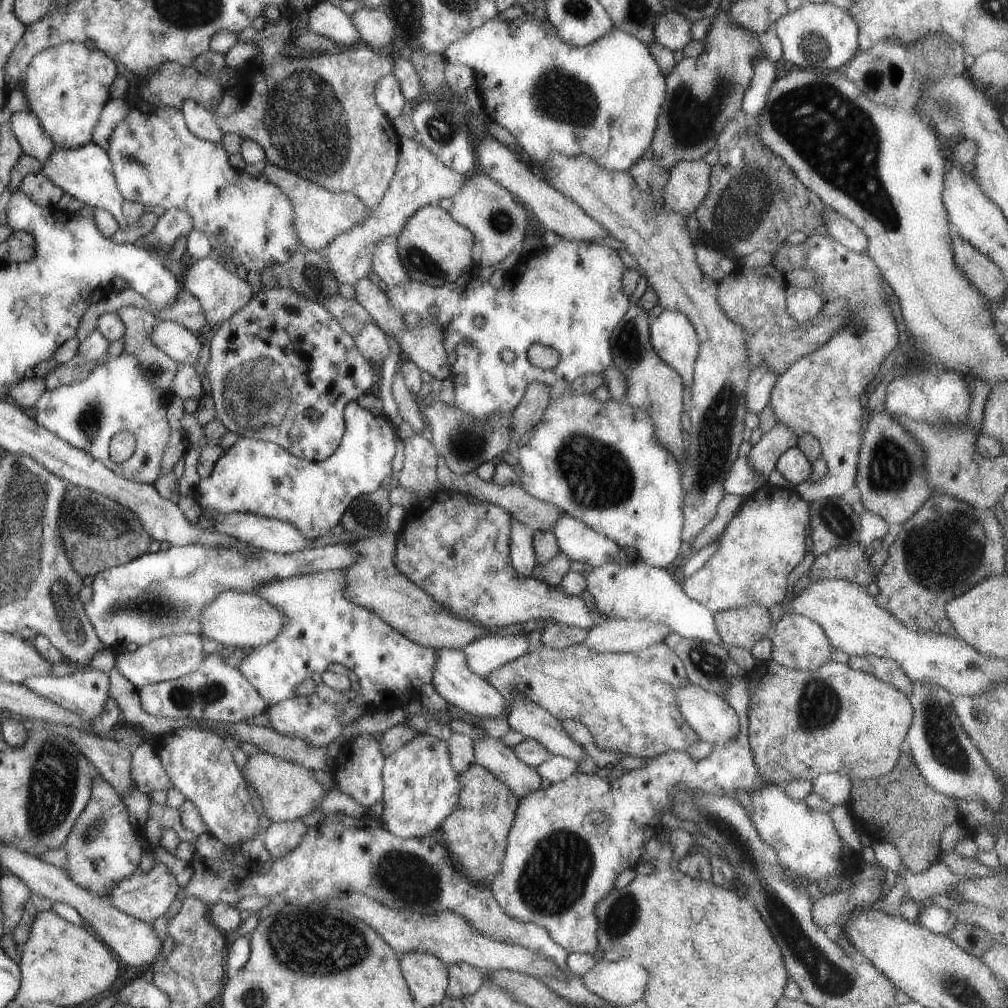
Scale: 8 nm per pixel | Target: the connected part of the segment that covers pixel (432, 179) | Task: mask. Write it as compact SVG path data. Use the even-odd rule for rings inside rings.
M401 138L401 156L398 156L398 166L394 178L390 180L390 186L382 201L376 206L364 222L357 226L352 226L346 232L340 232L326 248L320 250L322 258L326 260L326 266L330 274L338 280L338 283L354 285L360 278L369 276L372 271L372 254L374 246L382 242L388 234L398 237L402 234L406 220L410 218L416 210L427 205L437 205L442 199L454 197L466 182L466 174L458 174L456 170L448 168L430 150L420 146L418 142L410 138Z

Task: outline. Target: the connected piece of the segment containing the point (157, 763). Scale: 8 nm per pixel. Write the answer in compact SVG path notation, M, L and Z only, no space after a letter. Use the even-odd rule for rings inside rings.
M142 742L132 752L132 779L139 792L148 795L153 791L166 790L168 792L170 788L173 788L154 745Z

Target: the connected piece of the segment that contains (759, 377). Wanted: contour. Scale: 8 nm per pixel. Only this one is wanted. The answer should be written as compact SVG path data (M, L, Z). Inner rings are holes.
M756 366L751 370L750 377L744 388L744 404L748 413L759 414L763 412L770 402L771 393L779 376L770 372L766 366Z

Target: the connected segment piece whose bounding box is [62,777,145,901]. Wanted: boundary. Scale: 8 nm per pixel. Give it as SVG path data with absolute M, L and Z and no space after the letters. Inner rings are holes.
M101 777L96 778L90 792L86 808L62 844L66 850L62 870L77 886L107 901L108 890L139 869L145 834L132 824L123 797L108 782Z

